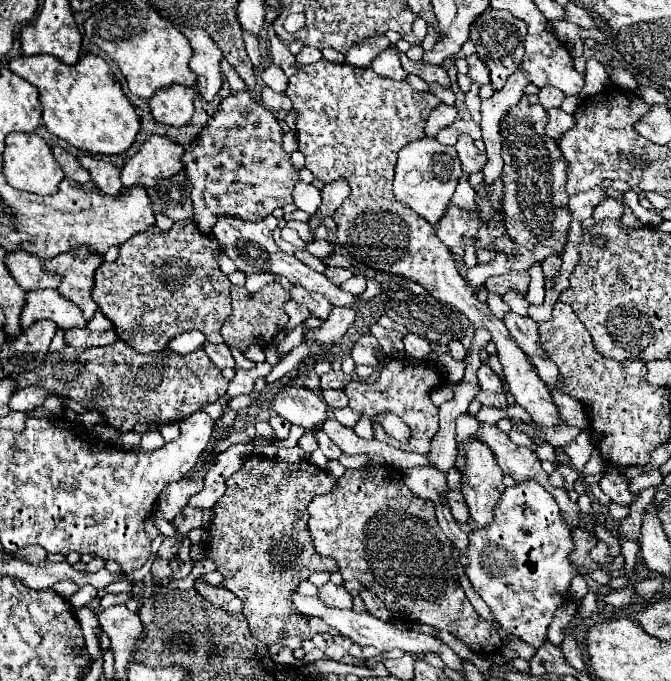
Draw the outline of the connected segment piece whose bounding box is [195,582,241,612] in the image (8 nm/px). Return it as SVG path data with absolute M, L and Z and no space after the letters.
M203 582L195 584L195 590L199 596L203 596L205 600L209 600L213 606L227 610L227 612L241 612L241 600L237 600L237 596L233 596L233 592L225 590L225 588L217 588L217 586L207 586Z

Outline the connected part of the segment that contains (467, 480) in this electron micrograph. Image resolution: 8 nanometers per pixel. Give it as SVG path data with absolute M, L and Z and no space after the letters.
M475 436L467 438L465 440L465 468L461 470L461 492L463 492L465 504L467 504L467 510L473 518L473 522L481 528L485 524L489 524L489 520L493 520L493 508L495 508L501 492L505 490L501 474L503 474L503 470L499 468L491 448L485 442L477 440Z

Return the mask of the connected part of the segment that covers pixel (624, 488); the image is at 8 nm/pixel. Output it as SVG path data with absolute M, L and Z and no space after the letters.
M621 476L621 478L601 478L599 486L613 502L619 502L619 504L631 506L637 498L637 494L629 492L629 480L625 476Z

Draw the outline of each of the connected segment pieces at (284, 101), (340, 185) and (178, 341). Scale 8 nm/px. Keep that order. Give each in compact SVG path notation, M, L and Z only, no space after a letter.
M267 86L261 92L261 100L263 100L263 106L269 108L271 112L279 112L279 110L289 112L291 110L291 100L285 94L277 94L277 92L273 92Z
M335 180L333 184L325 184L321 188L321 206L319 206L315 218L309 220L311 230L315 230L321 224L323 216L331 216L341 206L341 202L345 200L347 194L349 194L349 186L345 184L345 180Z
M187 332L187 334L181 334L173 340L173 344L167 344L167 350L169 352L177 352L177 354L189 354L197 348L201 348L205 344L205 334L201 332Z

